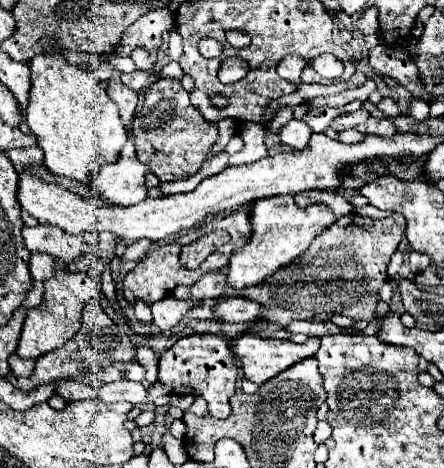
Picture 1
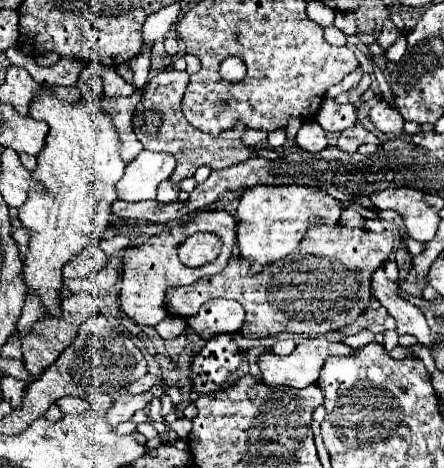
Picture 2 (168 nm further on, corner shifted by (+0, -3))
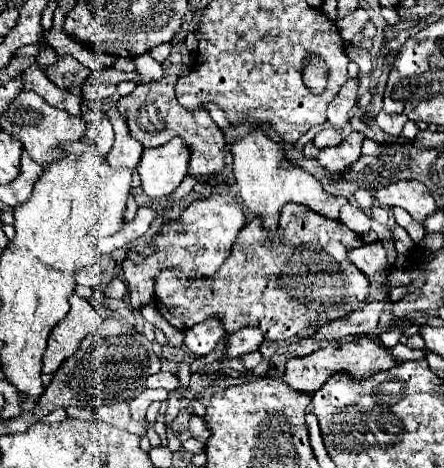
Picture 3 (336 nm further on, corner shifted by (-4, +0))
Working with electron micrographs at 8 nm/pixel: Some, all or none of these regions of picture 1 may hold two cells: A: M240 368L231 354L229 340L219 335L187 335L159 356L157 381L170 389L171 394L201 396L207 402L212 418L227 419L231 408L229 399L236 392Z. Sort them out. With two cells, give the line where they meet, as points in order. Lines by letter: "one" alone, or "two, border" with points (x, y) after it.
A: one

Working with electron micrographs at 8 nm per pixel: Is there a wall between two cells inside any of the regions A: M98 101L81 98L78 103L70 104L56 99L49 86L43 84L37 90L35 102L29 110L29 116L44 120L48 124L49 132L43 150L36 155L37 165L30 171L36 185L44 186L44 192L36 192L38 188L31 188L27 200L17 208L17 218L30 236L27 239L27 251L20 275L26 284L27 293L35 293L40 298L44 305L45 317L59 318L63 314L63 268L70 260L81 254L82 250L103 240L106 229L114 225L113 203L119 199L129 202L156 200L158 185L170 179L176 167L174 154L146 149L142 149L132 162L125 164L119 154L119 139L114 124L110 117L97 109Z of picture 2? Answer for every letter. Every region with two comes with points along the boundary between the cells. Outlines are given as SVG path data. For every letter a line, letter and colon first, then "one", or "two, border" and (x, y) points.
A: two, border (127, 164), (124, 167), (124, 173), (116, 183), (118, 199)

